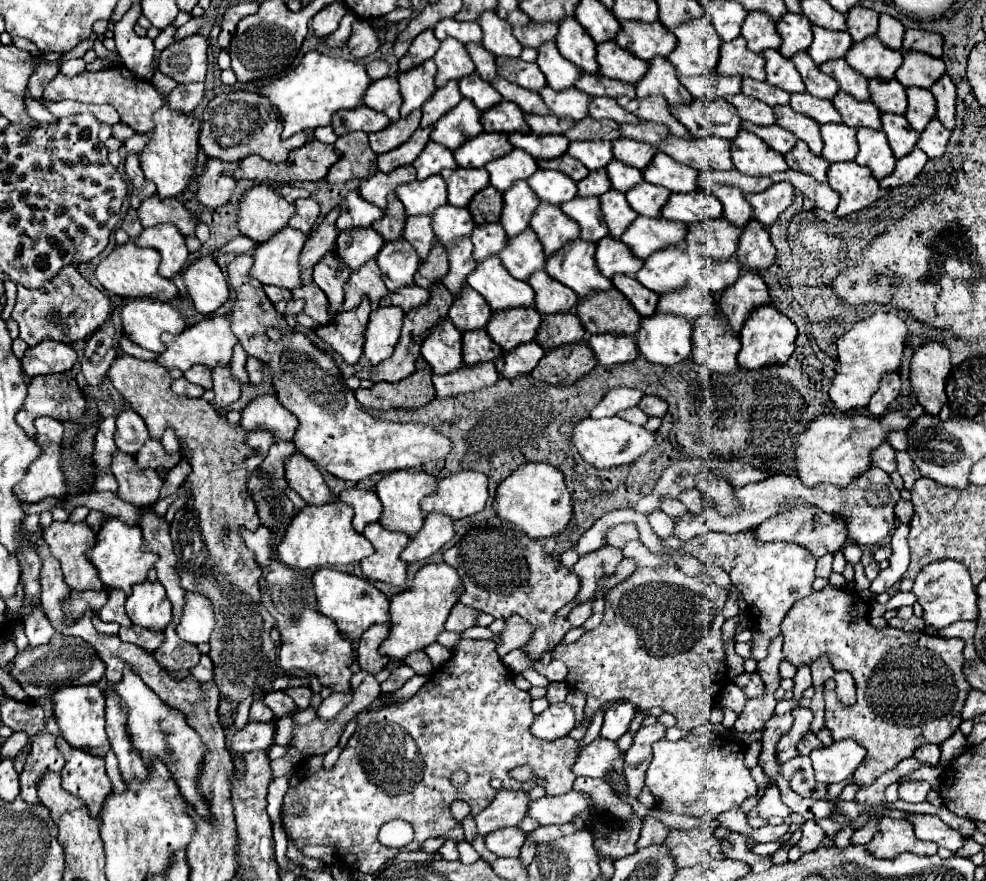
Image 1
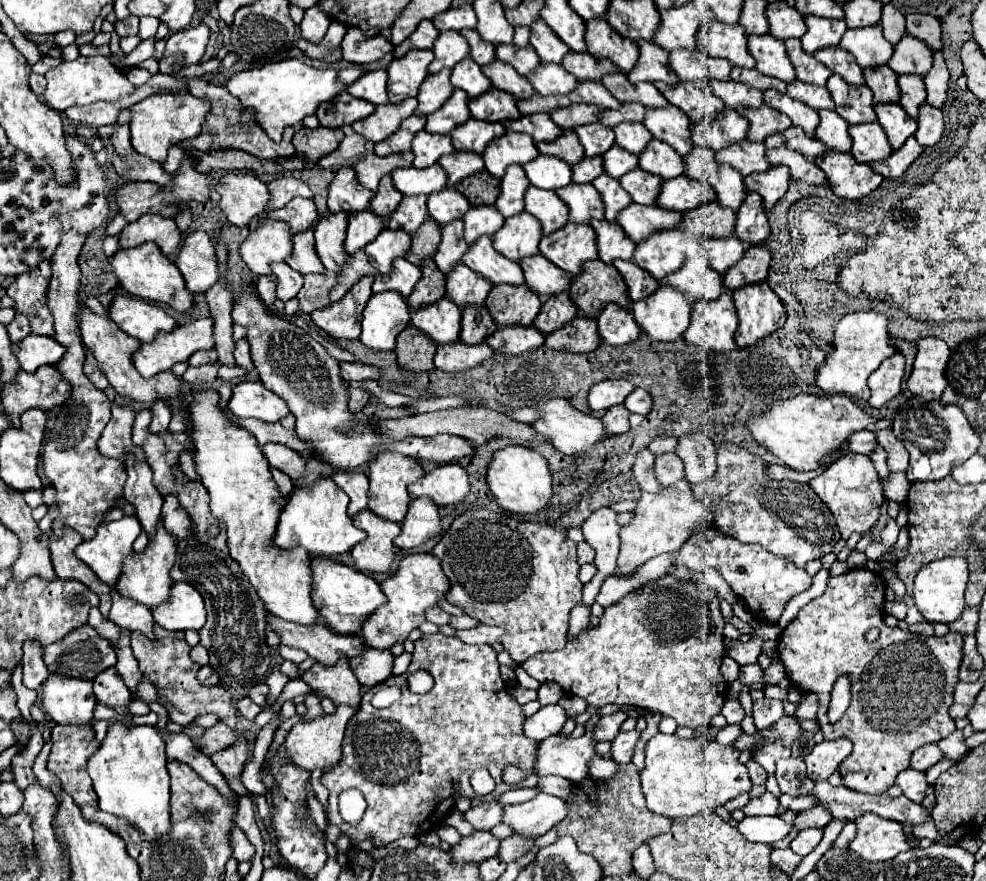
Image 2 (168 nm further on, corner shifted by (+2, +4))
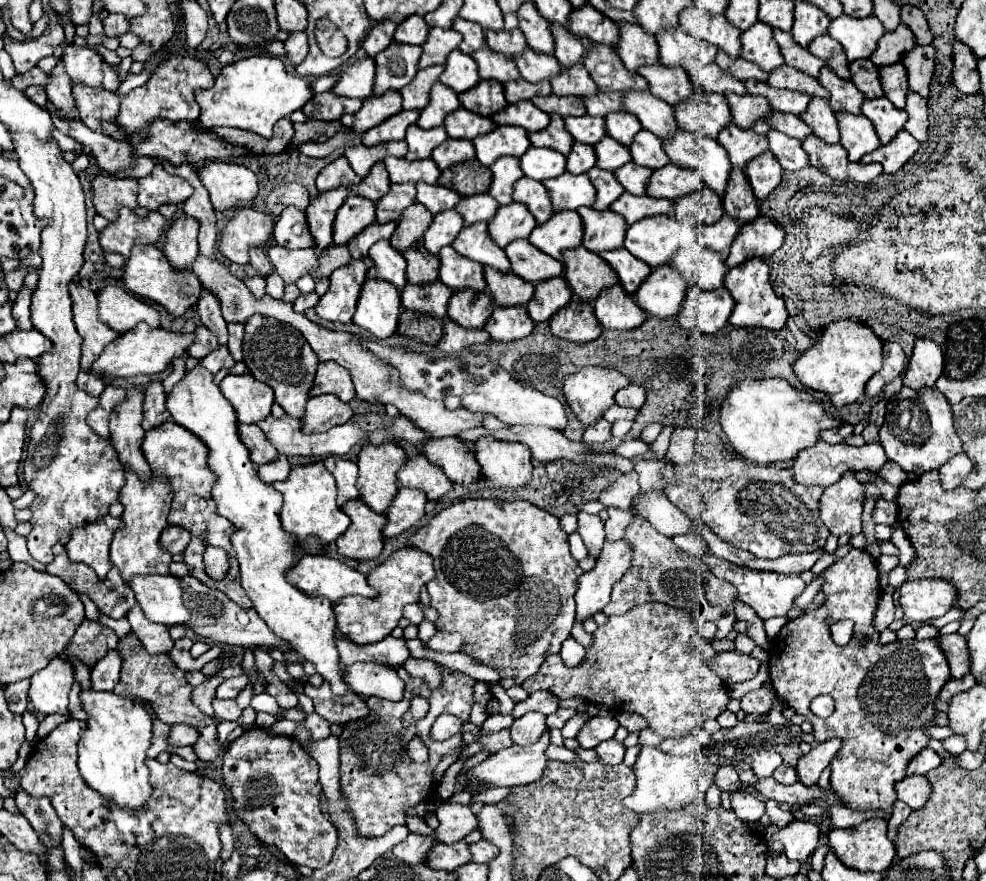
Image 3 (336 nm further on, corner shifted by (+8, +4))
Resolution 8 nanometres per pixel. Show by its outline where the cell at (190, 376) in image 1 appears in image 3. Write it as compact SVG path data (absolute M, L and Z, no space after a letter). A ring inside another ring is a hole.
M198 324L198 328L196 328L196 340L194 340L192 346L188 348L188 352L190 352L190 356L194 356L194 358L204 358L204 356L208 356L216 346L218 346L216 336L212 336L212 332L208 332L208 328L204 328L204 324Z

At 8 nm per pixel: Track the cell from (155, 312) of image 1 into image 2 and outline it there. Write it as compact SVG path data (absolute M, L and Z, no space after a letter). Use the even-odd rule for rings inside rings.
M116 296L108 312L122 332L142 344L150 344L158 332L172 332L176 328L174 318L162 306L142 298Z

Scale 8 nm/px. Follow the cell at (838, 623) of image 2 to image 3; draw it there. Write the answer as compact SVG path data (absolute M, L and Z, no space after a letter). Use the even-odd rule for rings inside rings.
M852 548L844 558L836 560L826 572L824 578L824 594L826 602L812 612L802 614L796 620L790 620L774 640L770 648L770 680L776 690L778 700L784 706L794 708L798 714L806 716L808 722L814 726L816 740L840 738L842 748L830 762L832 778L830 788L844 800L844 806L850 810L884 810L892 814L892 804L896 802L894 784L906 776L908 762L928 744L928 736L924 734L924 726L930 724L930 718L936 714L934 700L942 686L950 678L948 662L938 646L936 640L894 640L892 644L882 646L878 640L878 632L872 626L876 600L880 596L880 582L878 582L878 562L864 550ZM850 618L854 620L854 636L846 646L836 646L832 642L830 624ZM868 636L866 644L860 640ZM828 694L836 700L836 710L832 716L818 718L810 712L810 702L820 696Z

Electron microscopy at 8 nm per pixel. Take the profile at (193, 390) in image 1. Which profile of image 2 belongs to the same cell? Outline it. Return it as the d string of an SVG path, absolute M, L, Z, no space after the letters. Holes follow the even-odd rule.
M220 362L216 364L208 364L208 366L200 366L200 368L188 368L182 374L182 380L194 388L204 388L210 386L216 380L216 372L220 368Z

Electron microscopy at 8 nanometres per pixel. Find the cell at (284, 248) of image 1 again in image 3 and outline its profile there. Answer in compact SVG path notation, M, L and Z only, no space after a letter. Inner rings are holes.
M238 208L220 236L220 252L236 262L248 264L248 248L264 246L274 230L274 218L254 208Z

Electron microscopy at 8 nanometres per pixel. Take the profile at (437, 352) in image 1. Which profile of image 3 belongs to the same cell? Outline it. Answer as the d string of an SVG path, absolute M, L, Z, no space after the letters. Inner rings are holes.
M434 280L432 284L410 284L408 282L402 290L402 306L406 310L418 310L430 316L444 318L450 296L452 296L452 290L444 288L440 280Z

